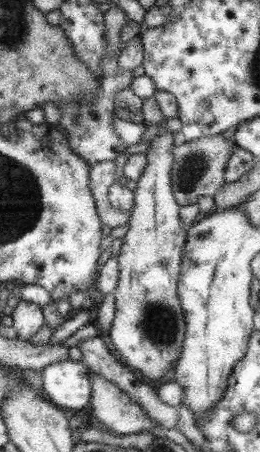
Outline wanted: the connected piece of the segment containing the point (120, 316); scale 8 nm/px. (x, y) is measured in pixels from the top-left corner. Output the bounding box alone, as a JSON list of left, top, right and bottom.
[108,133,187,381]

